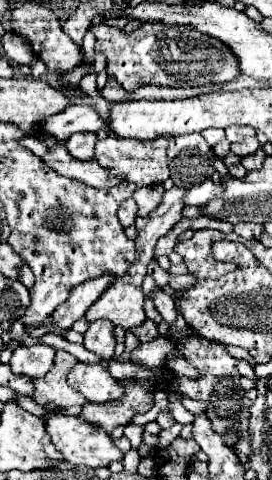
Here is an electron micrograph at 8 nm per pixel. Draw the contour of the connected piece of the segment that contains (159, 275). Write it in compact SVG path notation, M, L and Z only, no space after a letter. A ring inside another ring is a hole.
M153 259L153 261L149 263L149 275L157 281L157 285L161 285L161 287L163 287L163 285L167 285L169 273L157 265L157 259Z

